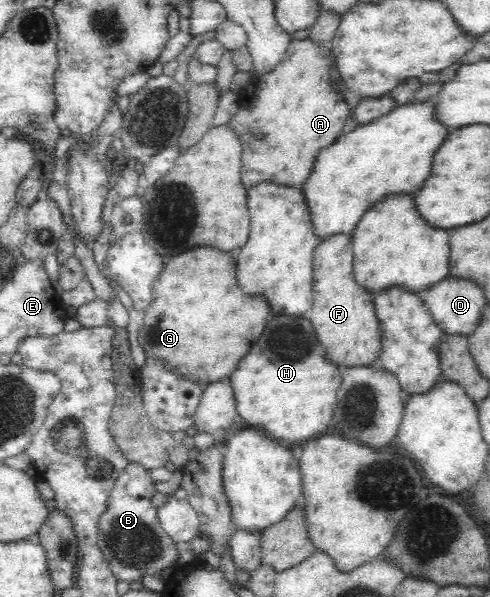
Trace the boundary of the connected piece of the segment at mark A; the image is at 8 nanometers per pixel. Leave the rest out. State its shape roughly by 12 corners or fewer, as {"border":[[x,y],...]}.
{"border":[[291,41],[237,93],[245,191],[300,189],[349,108]]}

